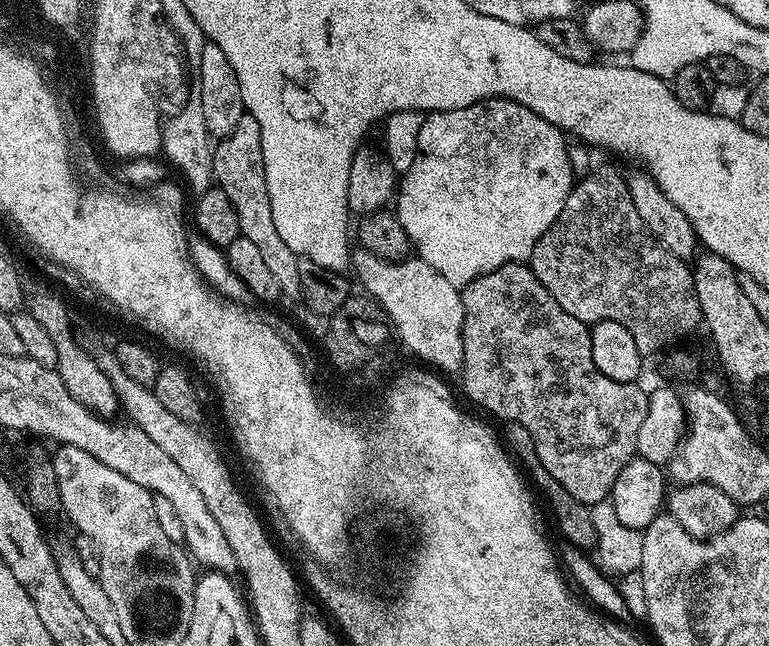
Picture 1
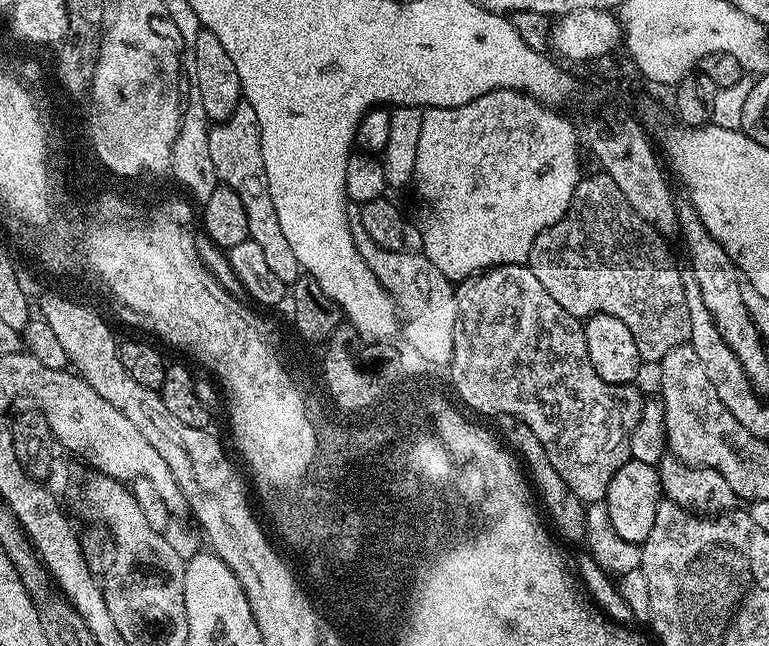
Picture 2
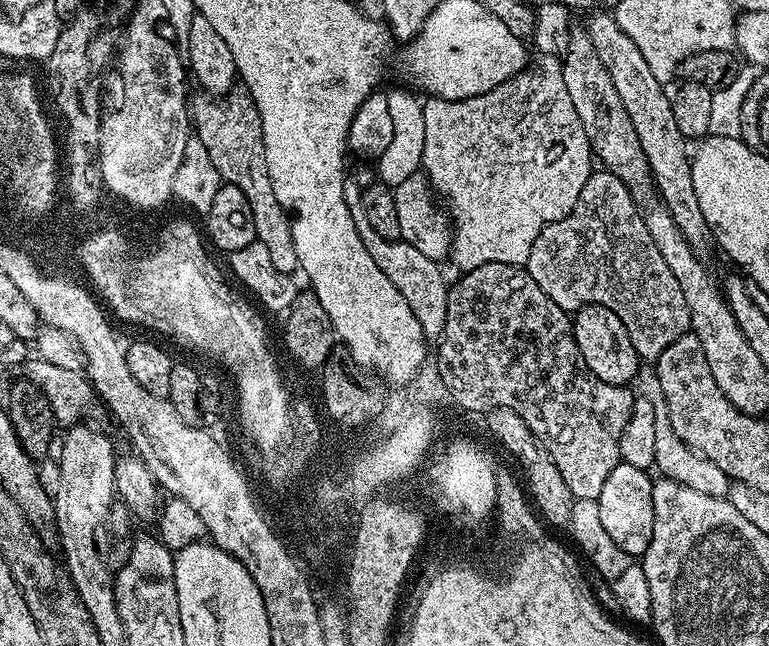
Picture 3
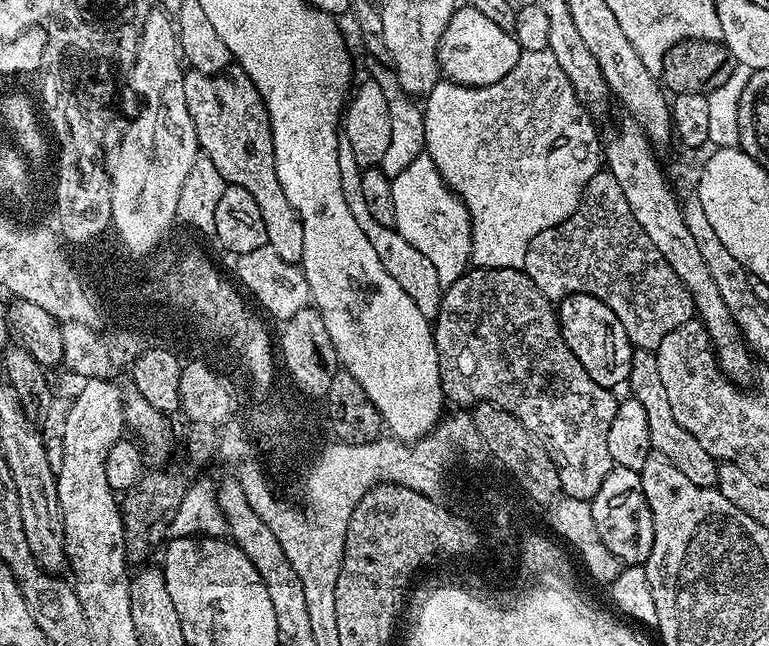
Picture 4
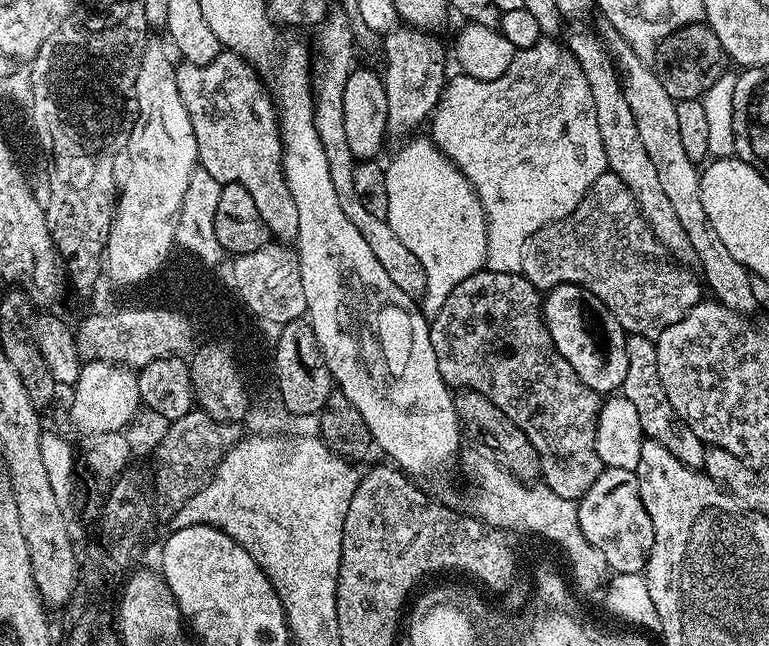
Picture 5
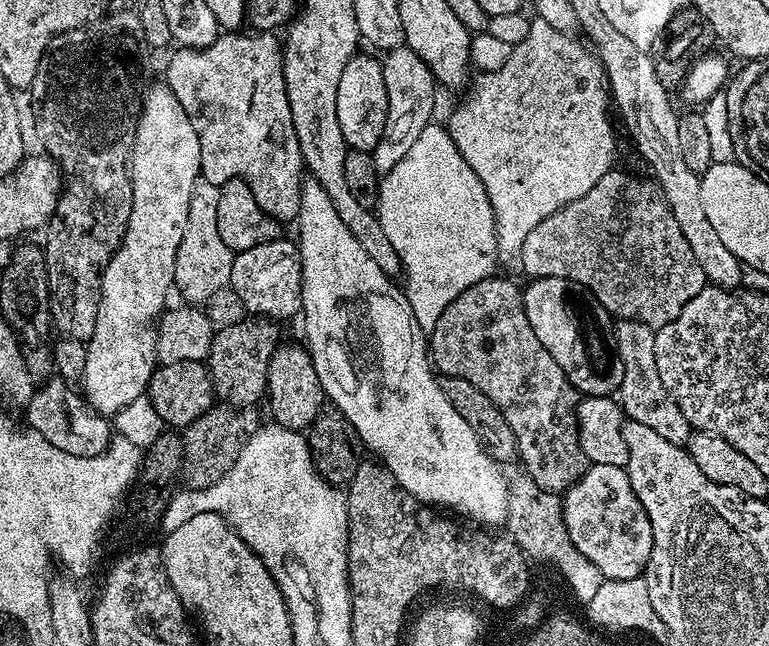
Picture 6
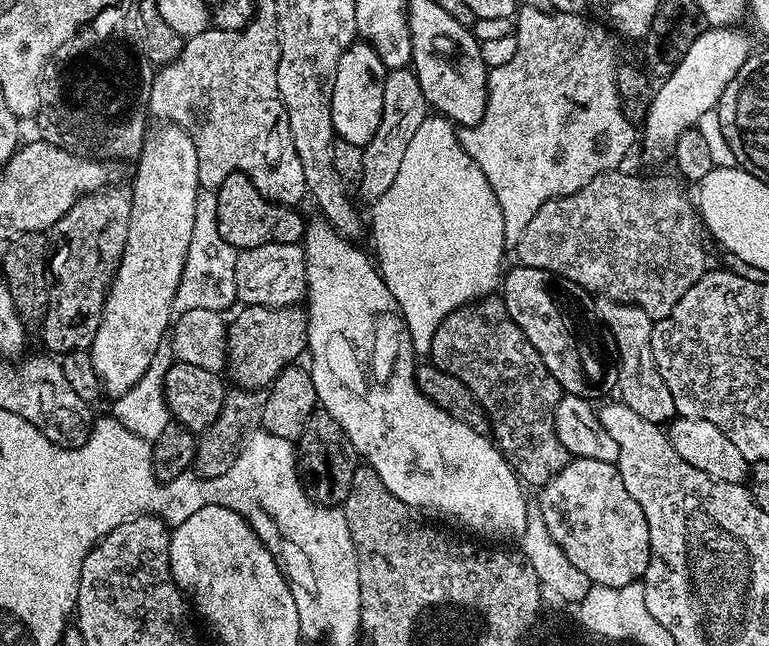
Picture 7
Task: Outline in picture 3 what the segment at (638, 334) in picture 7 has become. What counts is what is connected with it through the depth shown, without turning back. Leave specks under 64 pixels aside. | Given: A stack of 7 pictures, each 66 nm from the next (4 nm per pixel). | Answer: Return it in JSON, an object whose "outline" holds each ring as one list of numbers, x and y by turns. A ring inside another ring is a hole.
{"outline":[[643,365,637,372,636,390,639,397,650,402,654,411,654,460,659,475,667,480,676,481,679,484,689,486,692,490,702,490,714,497,727,497,729,486,732,481,724,470,719,469,714,462,703,456,697,449,686,446,682,438,674,433,670,423,669,407,666,405,666,396,662,391,661,380,657,376,655,367]]}

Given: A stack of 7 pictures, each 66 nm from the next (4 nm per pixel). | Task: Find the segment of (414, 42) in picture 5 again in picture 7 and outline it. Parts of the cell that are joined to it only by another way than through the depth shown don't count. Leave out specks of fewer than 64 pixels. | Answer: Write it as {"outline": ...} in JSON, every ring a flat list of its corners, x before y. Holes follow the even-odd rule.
{"outline":[[394,68,389,71,382,94,382,122,378,122,378,134,364,149,362,154,362,174,358,187,368,202,375,202,379,196,390,190,398,170,402,166,402,158,406,154,406,146,410,146,410,138,414,138,418,126,430,115,430,109,422,86,416,73,408,68]]}

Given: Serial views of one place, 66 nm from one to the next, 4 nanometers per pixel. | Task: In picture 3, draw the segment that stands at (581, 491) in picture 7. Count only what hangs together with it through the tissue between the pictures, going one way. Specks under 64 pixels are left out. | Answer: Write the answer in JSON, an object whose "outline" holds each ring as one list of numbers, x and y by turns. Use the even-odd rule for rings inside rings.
{"outline":[[623,462,616,464,614,470,610,470,610,478,606,478,606,483,602,485,602,494,596,500,598,515,602,518,602,527,606,529,606,534,610,534,610,538,614,538,614,542,633,558,643,557,654,534,654,480,648,475,645,469,638,466]]}

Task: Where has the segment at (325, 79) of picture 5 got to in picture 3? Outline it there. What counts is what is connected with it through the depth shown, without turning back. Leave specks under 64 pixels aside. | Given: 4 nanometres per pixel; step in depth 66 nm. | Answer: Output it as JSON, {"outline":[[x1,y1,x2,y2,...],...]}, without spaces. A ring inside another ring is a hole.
{"outline":[[348,178,344,181,344,197,346,206,350,210,350,218,354,218,354,226,358,230,358,238,362,238,362,246,366,246,366,251,370,258,374,258,374,263,378,265,378,270,394,282,398,294,410,302,410,310,414,310,414,318,418,318,418,326,422,326,425,337,439,338,444,332,446,322,446,306,448,305,449,281,444,281,444,276,440,273,441,265,437,261,426,258,422,250,418,250,407,240,387,240,370,226,370,221,366,219,366,206,362,206,360,197,362,188,355,179]]}

